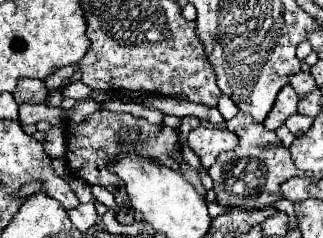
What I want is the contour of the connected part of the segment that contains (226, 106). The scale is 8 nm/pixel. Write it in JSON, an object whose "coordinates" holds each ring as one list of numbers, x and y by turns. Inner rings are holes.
{"coordinates":[[222,96,222,98,220,98,220,102,218,102,218,110,220,110,220,114,222,114,226,120,230,120,230,118,234,118,234,116,236,116,238,106,236,106,228,96]]}

